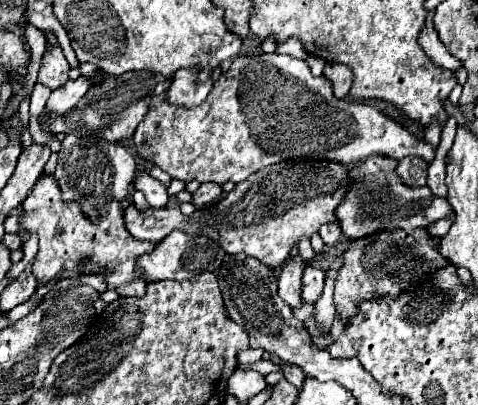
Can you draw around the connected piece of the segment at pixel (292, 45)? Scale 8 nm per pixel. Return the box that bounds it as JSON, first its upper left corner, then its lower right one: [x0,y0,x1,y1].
[276,39,308,59]

